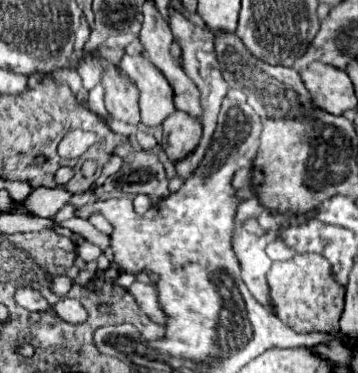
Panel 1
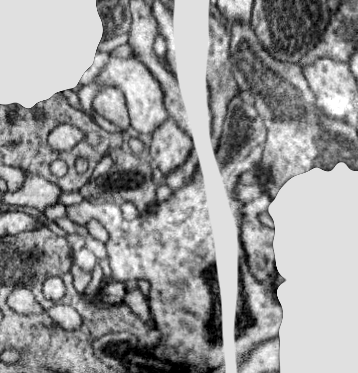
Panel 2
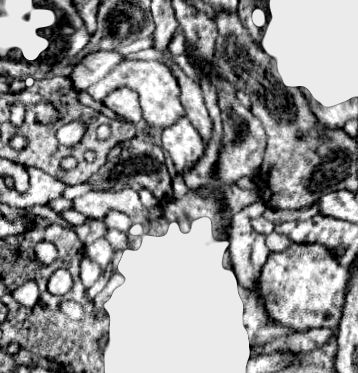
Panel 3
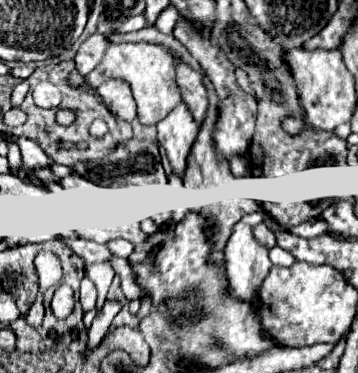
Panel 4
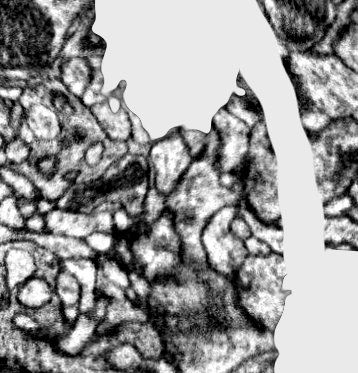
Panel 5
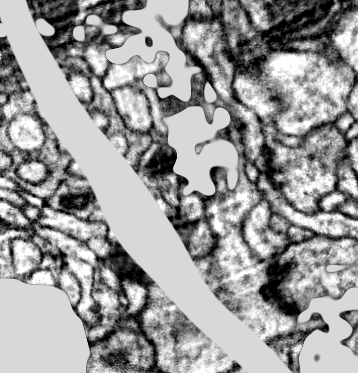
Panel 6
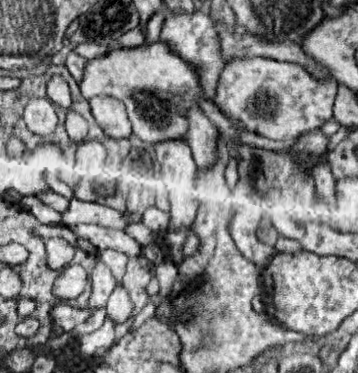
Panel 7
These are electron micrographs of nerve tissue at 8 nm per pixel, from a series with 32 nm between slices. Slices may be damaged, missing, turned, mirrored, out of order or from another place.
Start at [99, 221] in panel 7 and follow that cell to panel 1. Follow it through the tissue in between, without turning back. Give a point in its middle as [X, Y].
[184, 240]

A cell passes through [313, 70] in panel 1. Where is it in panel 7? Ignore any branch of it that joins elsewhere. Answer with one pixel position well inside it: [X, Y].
[281, 101]

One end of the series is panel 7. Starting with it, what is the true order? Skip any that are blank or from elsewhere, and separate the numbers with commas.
7, 6, 5, 4, 3, 2, 1

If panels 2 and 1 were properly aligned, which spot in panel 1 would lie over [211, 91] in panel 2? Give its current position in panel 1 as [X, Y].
[201, 90]

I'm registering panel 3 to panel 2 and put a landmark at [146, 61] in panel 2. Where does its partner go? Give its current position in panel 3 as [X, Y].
[165, 62]

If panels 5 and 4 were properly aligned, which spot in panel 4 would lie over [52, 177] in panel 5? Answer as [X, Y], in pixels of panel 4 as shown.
[55, 142]

